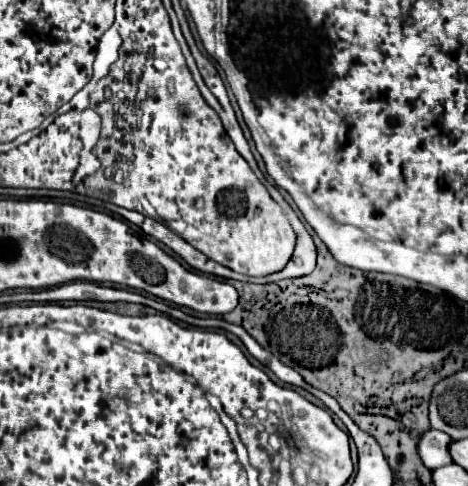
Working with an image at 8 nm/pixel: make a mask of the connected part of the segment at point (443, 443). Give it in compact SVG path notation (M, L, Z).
M435 429L425 431L417 443L417 453L419 453L421 463L427 469L443 467L443 465L451 463L451 455L447 455L449 441L451 441L451 437L443 435L443 431L435 431Z

